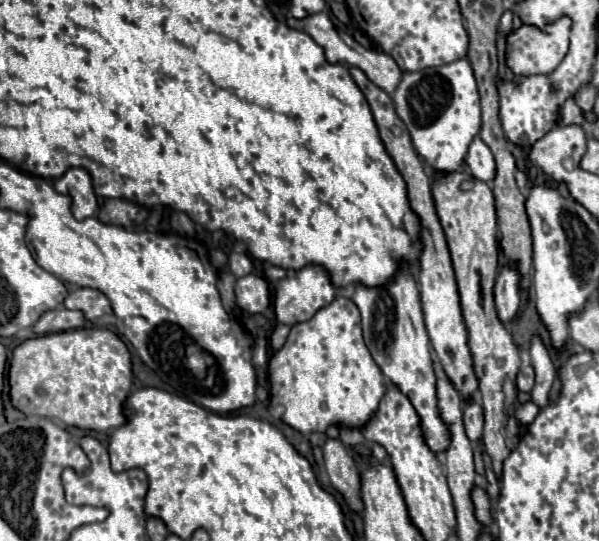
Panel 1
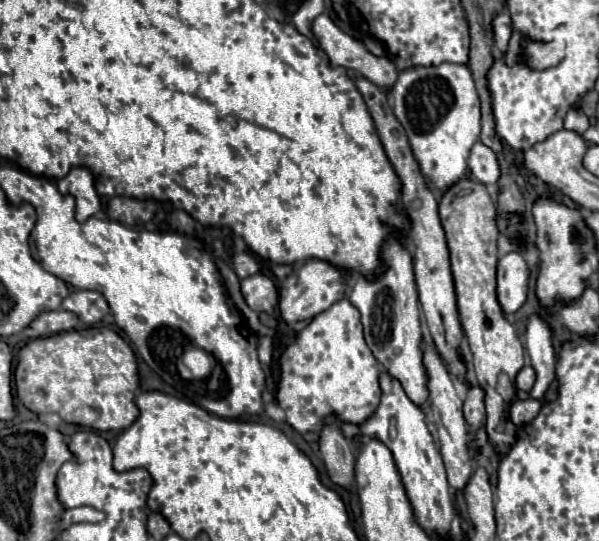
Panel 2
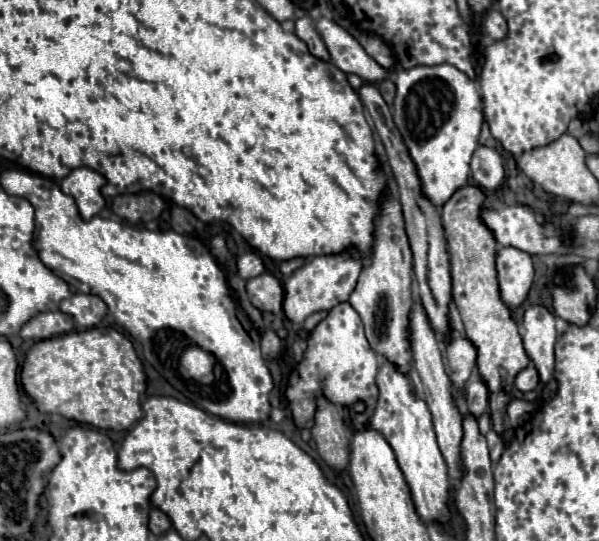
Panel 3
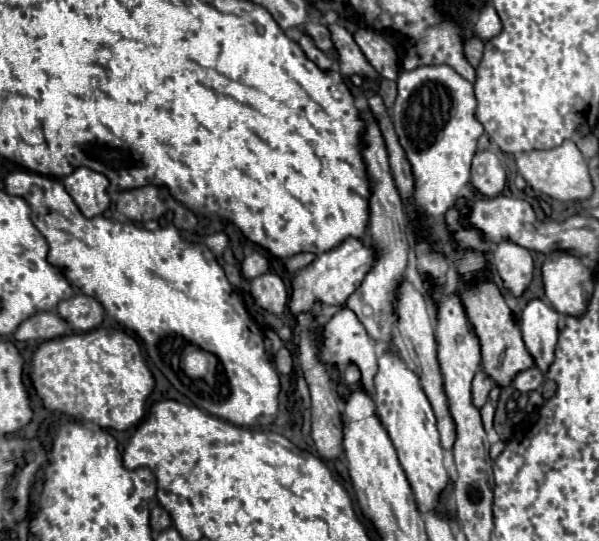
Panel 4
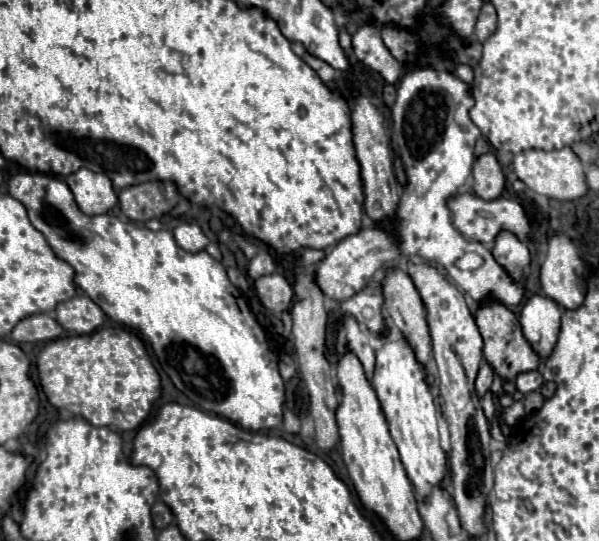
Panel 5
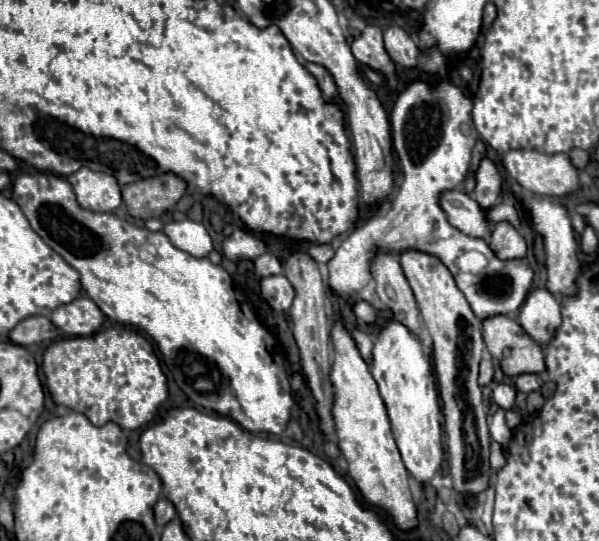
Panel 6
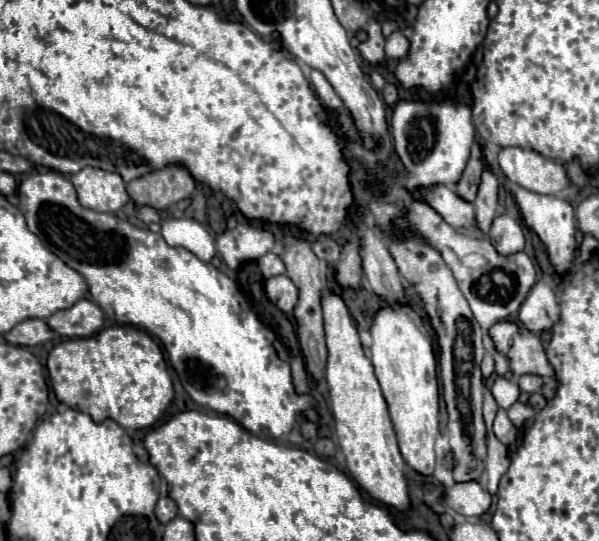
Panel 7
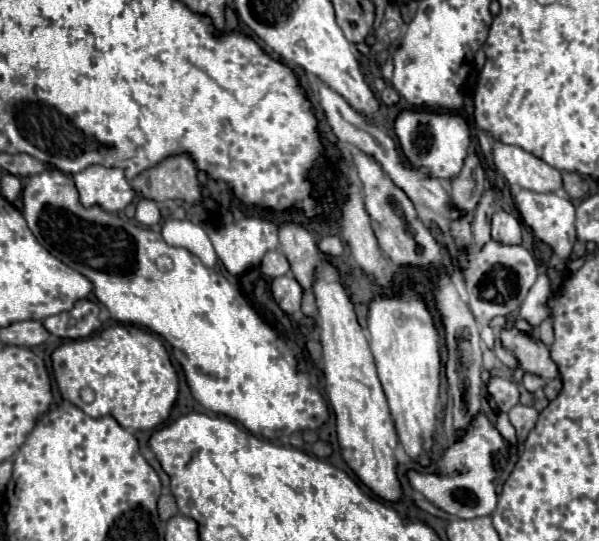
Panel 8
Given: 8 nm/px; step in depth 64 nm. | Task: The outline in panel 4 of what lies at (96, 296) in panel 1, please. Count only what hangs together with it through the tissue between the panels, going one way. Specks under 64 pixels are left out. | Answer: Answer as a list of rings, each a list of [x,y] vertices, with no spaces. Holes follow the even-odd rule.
[[[76,294],[68,300],[62,300],[58,304],[58,314],[80,332],[88,332],[96,328],[104,320],[104,308],[102,304],[86,294]]]

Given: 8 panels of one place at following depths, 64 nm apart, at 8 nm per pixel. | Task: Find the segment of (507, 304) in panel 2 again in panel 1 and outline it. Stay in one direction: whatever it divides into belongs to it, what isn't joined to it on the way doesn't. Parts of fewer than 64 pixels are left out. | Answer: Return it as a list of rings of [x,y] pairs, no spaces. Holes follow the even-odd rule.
[[[504,264],[494,284],[494,304],[502,324],[510,324],[522,302],[520,274],[510,264]]]

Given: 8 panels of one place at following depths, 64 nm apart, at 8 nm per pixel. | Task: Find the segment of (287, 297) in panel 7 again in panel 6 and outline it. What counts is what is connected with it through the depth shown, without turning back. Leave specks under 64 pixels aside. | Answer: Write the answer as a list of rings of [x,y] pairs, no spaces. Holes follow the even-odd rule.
[[[284,274],[262,278],[260,294],[276,312],[288,312],[294,300],[294,288]]]

